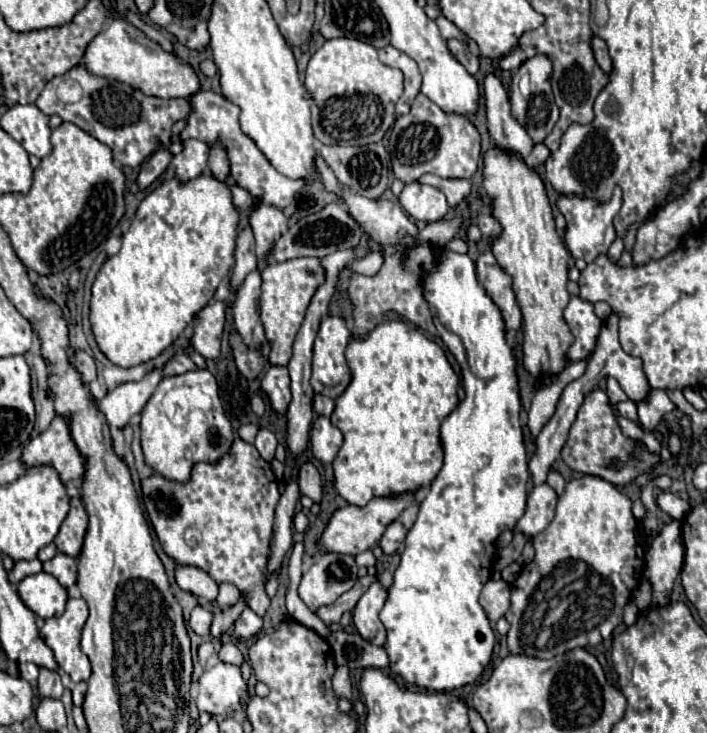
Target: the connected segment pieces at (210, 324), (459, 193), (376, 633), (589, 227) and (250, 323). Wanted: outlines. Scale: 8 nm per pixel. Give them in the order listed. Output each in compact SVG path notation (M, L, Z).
M215 302L205 306L199 314L199 322L193 332L193 348L205 360L217 360L221 356L221 336L225 326L225 304Z
M423 174L417 182L429 184L429 186L433 186L433 188L439 188L439 190L445 194L449 206L457 206L457 204L459 204L461 200L465 200L465 198L469 196L469 192L471 192L469 180L445 180L445 178L439 178L439 176L435 176L435 174Z
M373 582L369 590L361 596L353 610L353 624L359 630L361 638L375 646L385 646L387 634L385 626L379 620L379 612L387 600L387 590L381 586L381 582Z
M615 186L613 188L613 196L607 202L599 202L595 198L587 198L587 196L565 196L559 194L557 196L557 208L559 212L565 216L567 227L564 234L565 246L574 259L581 258L586 263L593 262L597 258L597 254L605 254L607 248L611 246L615 234L615 226L613 220L621 210L621 188Z
M253 270L239 288L233 306L235 330L243 338L243 344L251 350L261 348L265 342L263 326L259 320L259 296L261 296L261 276L259 270Z

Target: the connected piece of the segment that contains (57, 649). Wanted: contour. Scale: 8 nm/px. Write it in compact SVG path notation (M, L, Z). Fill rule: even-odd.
M69 598L67 600L67 606L65 606L65 612L63 616L55 616L55 618L49 618L45 620L45 644L53 650L55 654L55 660L59 664L59 668L71 676L73 682L81 682L81 680L87 680L89 674L91 674L91 664L89 664L89 658L81 652L79 648L79 640L81 640L81 630L87 622L87 604L83 598Z

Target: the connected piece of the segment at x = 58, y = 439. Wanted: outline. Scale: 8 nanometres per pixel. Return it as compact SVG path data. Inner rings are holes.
M57 416L57 418L51 422L51 426L49 426L47 432L39 434L37 438L33 438L33 440L25 446L25 450L23 450L23 462L25 462L25 466L35 466L37 462L49 464L49 466L53 466L53 468L61 474L61 480L63 480L63 482L69 482L69 480L73 480L73 478L83 476L85 466L87 466L87 460L85 460L85 456L79 452L79 448L75 446L75 442L73 442L73 438L71 438L71 420L69 420L69 416Z

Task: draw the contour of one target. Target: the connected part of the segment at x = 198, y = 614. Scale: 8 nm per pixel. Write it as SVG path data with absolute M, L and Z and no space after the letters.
M197 606L191 612L191 628L195 634L199 634L201 638L209 638L209 628L213 622L213 614L201 606Z

